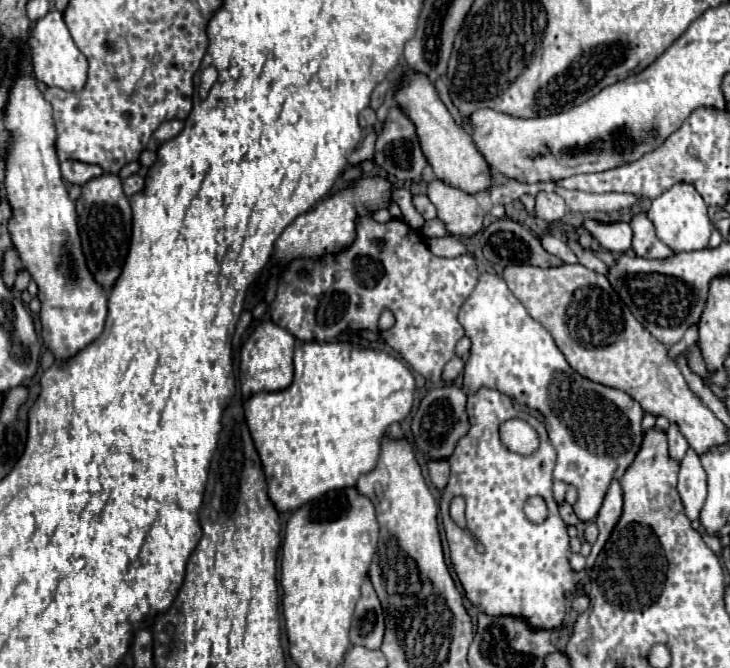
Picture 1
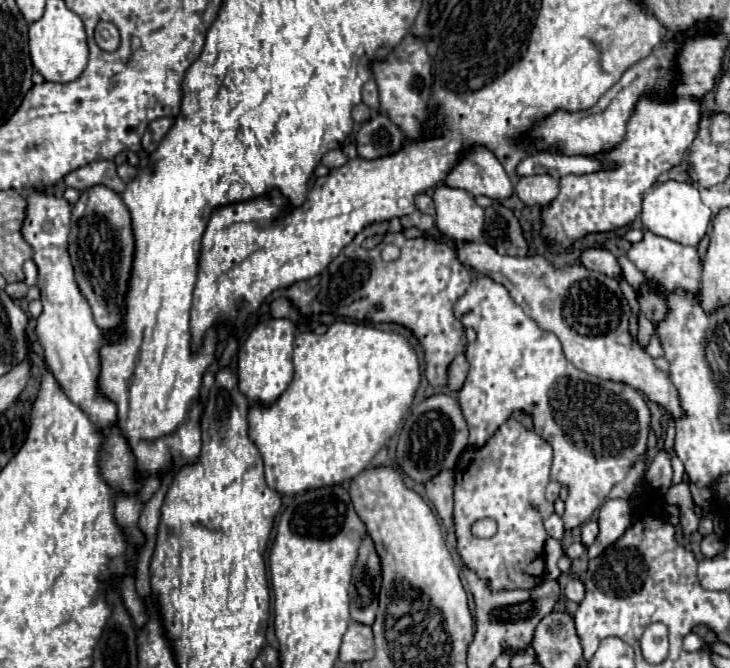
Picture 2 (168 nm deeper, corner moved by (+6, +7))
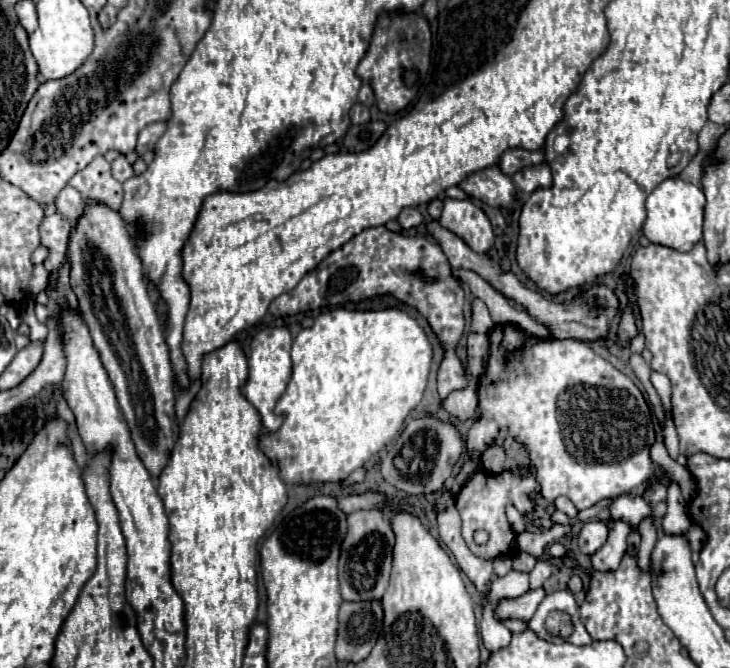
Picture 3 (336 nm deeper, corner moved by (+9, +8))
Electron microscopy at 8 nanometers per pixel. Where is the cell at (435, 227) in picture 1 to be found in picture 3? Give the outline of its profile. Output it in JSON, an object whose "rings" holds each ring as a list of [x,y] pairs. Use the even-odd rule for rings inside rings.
{"rings":[[[406,207],[400,215],[398,215],[398,223],[402,229],[415,228],[416,225],[422,223],[422,215],[416,207]]]}

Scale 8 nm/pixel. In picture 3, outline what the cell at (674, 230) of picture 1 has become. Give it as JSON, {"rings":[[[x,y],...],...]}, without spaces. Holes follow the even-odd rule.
{"rings":[[[680,177],[664,179],[646,199],[646,223],[642,233],[650,243],[666,245],[676,251],[690,251],[702,239],[702,219],[704,219],[706,197],[700,187],[682,181]]]}

